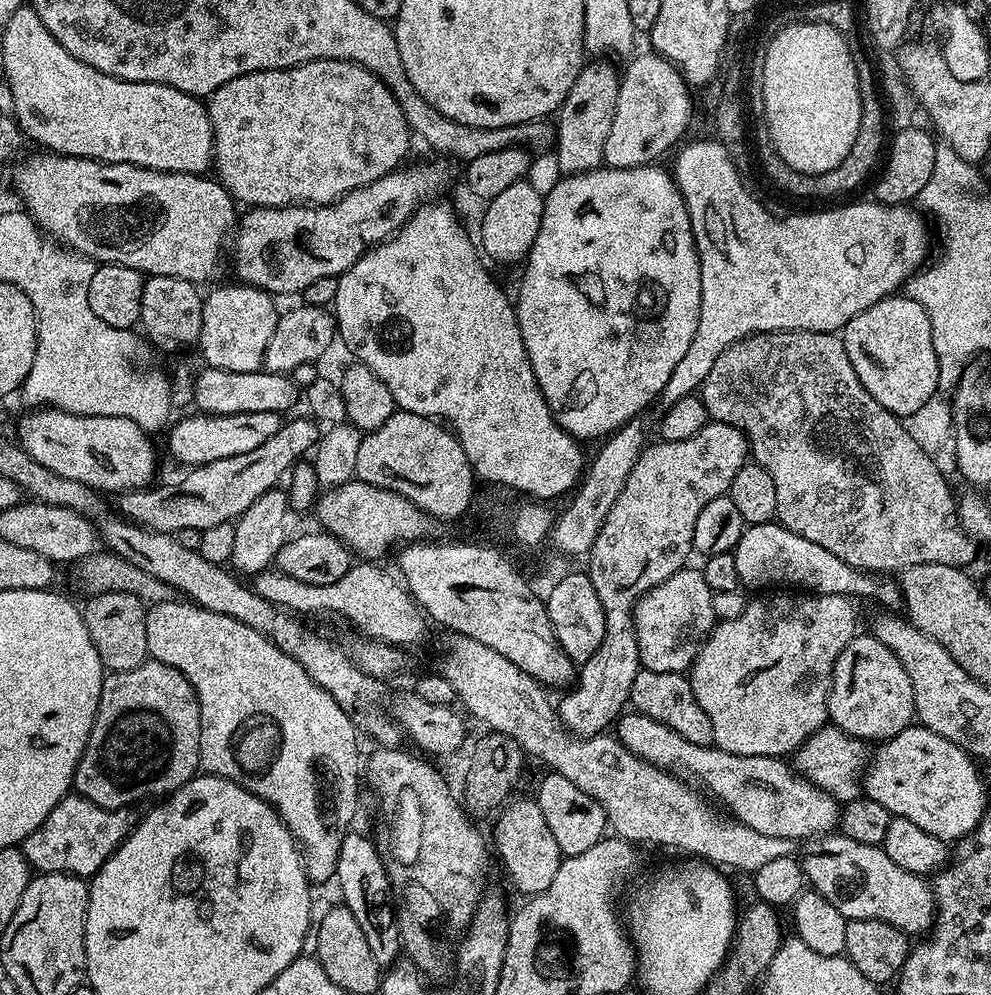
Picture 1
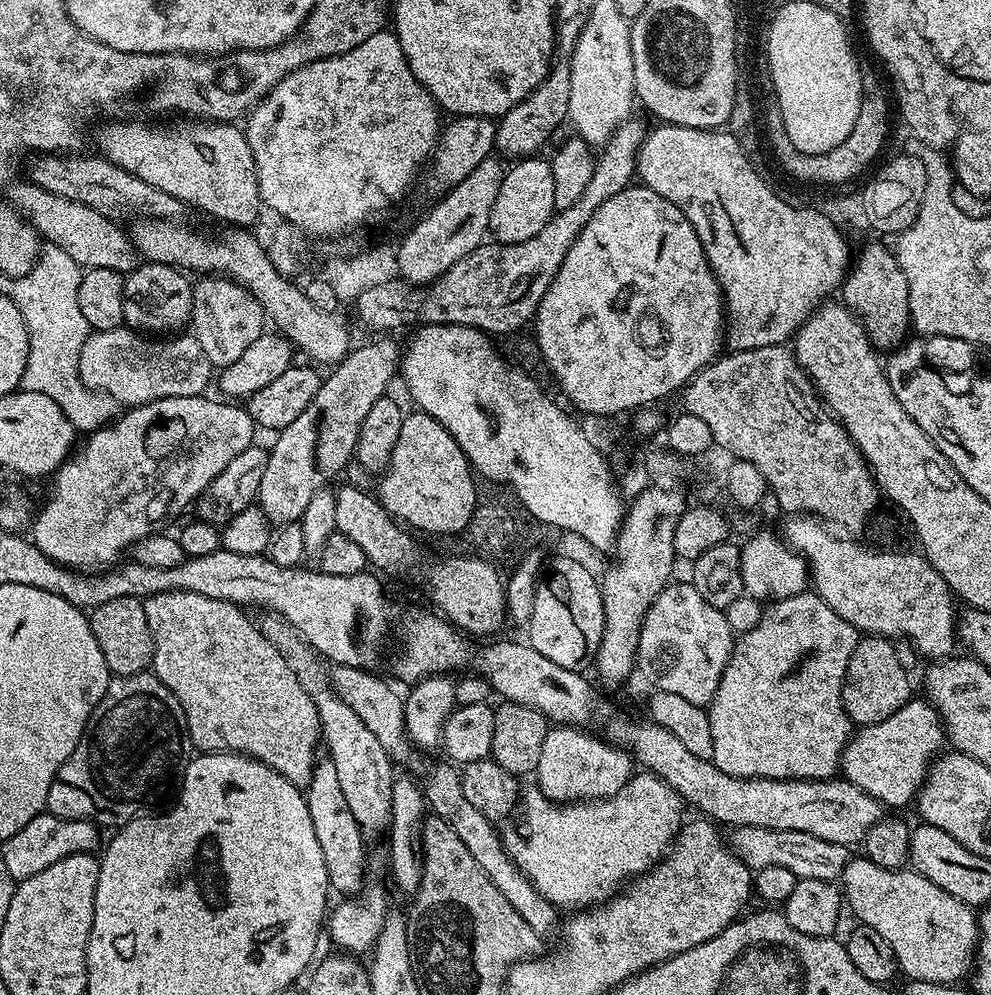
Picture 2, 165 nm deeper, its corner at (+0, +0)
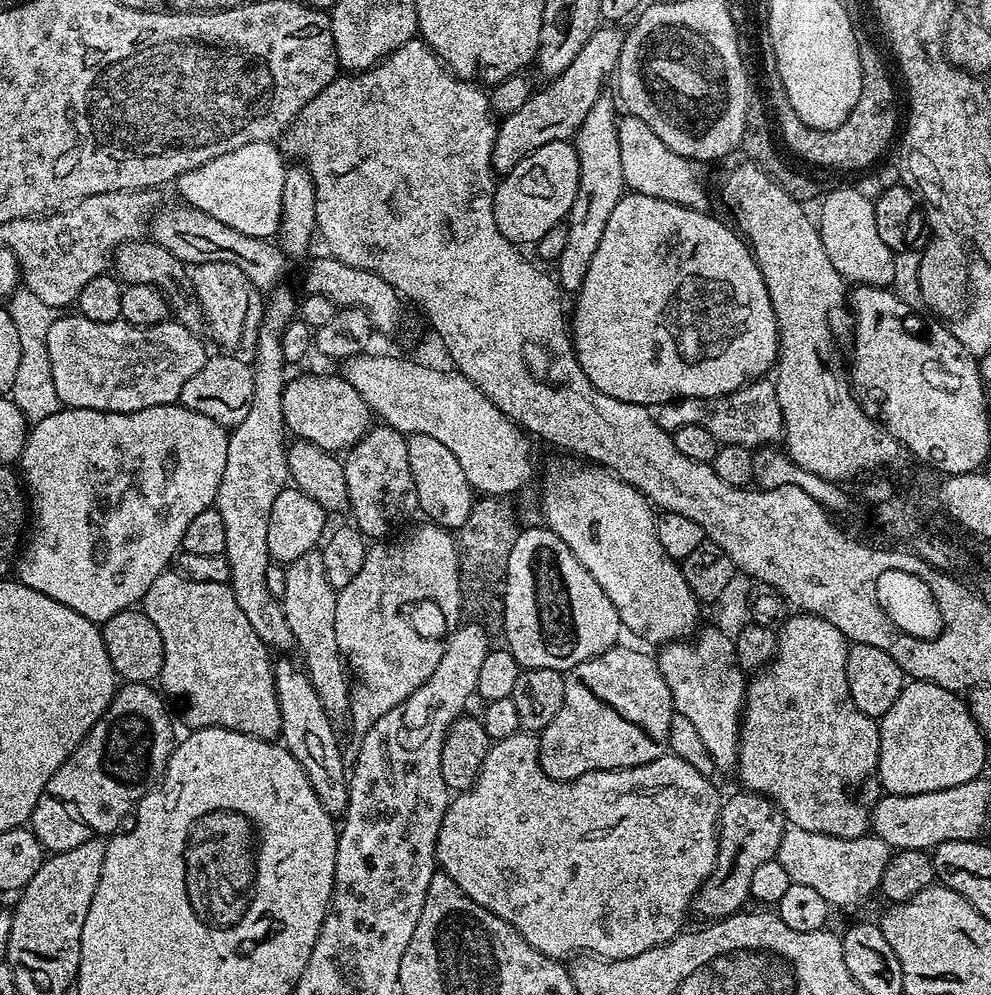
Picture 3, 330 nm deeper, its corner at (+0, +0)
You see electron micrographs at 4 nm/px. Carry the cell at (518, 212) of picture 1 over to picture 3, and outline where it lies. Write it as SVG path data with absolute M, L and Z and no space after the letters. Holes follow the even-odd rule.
M559 140L550 142L538 150L534 150L514 170L507 172L504 177L495 185L492 194L492 205L494 206L494 218L498 222L498 230L508 240L517 246L534 246L542 238L542 234L547 234L553 226L565 223L568 218L570 206L574 206L574 194L578 194L578 154L575 143Z

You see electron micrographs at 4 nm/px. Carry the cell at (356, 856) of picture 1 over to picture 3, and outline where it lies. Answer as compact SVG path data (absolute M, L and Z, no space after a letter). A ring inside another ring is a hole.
M277 659L274 664L274 686L276 687L276 697L278 698L278 706L280 707L280 717L282 718L282 743L285 748L287 748L290 754L294 754L294 758L302 766L302 770L306 774L306 778L310 778L310 786L314 790L314 794L318 794L318 802L322 802L324 809L333 818L343 817L344 811L348 808L348 782L350 779L349 773L346 771L346 764L344 768L344 756L340 753L340 744L336 741L336 732L332 729L332 722L330 719L330 713L327 708L325 708L324 703L320 700L320 695L314 690L314 686L311 681L308 680L308 675L305 669L301 667L299 663L297 665L292 660L279 660Z

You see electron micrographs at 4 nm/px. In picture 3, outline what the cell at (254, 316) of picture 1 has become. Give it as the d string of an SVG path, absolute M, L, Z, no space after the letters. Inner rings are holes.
M230 262L197 264L191 269L190 275L196 297L202 306L207 335L212 335L224 350L255 349L265 306L260 289L255 288L250 278L246 278L246 274L242 274L242 270Z

